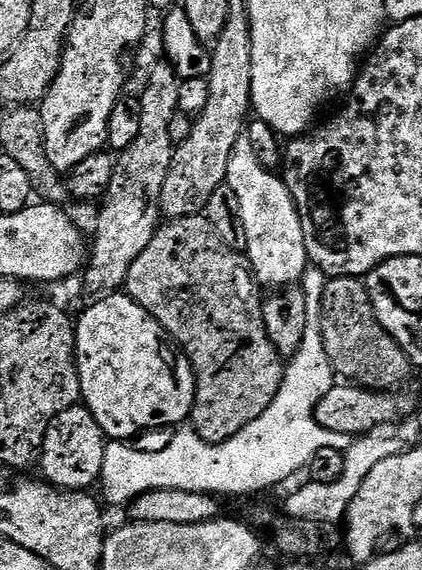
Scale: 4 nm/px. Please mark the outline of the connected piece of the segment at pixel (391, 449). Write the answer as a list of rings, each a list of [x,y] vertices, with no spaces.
[[[368,433],[356,437],[353,445],[349,445],[349,449],[343,452],[345,473],[341,473],[341,477],[329,485],[304,482],[304,487],[297,488],[288,497],[286,514],[293,518],[311,518],[338,524],[344,518],[347,506],[353,501],[353,497],[357,497],[357,489],[361,489],[361,485],[365,485],[365,477],[369,477],[369,472],[380,461],[385,461],[385,457],[400,455],[405,450],[405,443],[402,443],[401,440],[394,439],[391,435],[379,434],[383,433]]]

